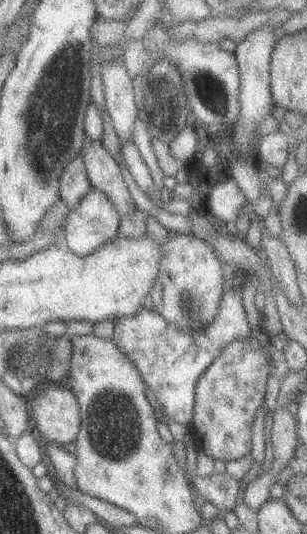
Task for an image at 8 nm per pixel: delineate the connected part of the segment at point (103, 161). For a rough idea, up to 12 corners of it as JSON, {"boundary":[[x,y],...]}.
{"boundary":[[85,136],[80,152],[90,187],[121,218],[135,205],[118,165],[100,141]]}

